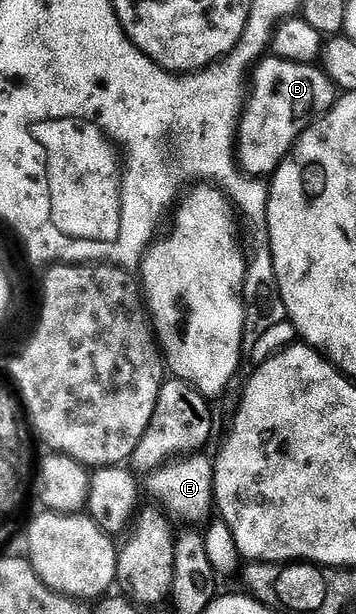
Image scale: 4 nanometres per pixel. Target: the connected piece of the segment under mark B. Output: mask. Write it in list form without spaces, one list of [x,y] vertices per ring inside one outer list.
[[[274,55],[260,60],[239,120],[237,156],[243,171],[253,177],[266,178],[268,173],[263,165],[279,166],[301,134],[313,121],[318,121],[329,112],[336,100],[335,84],[322,68],[283,61]]]

